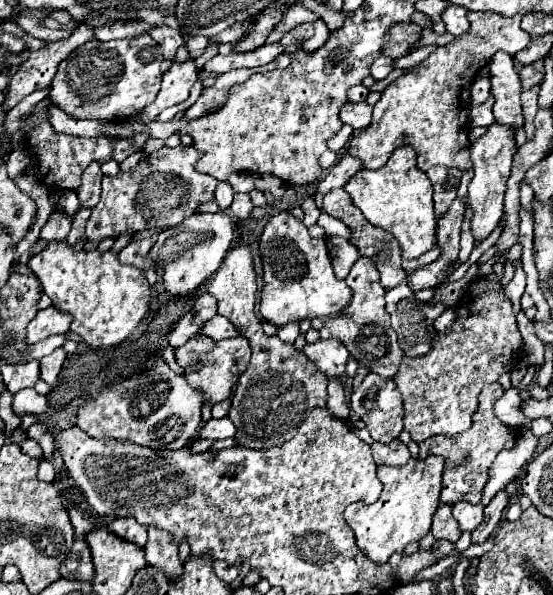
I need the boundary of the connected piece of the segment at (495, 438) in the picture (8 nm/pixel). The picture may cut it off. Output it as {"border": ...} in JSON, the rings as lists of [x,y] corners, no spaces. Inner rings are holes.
{"border":[[[492,383],[488,387],[482,389],[478,401],[478,411],[474,413],[474,425],[464,431],[462,435],[454,435],[454,437],[444,437],[444,435],[436,435],[430,437],[426,441],[420,443],[420,453],[418,459],[426,459],[430,455],[440,455],[444,457],[444,473],[442,473],[442,495],[440,501],[446,505],[458,503],[458,501],[466,501],[466,503],[480,503],[482,497],[482,489],[488,483],[490,475],[488,469],[494,463],[496,455],[502,449],[512,449],[520,437],[520,431],[514,427],[504,425],[496,415],[494,415],[494,403],[496,399],[500,399],[504,395],[504,387],[500,383]]]}

